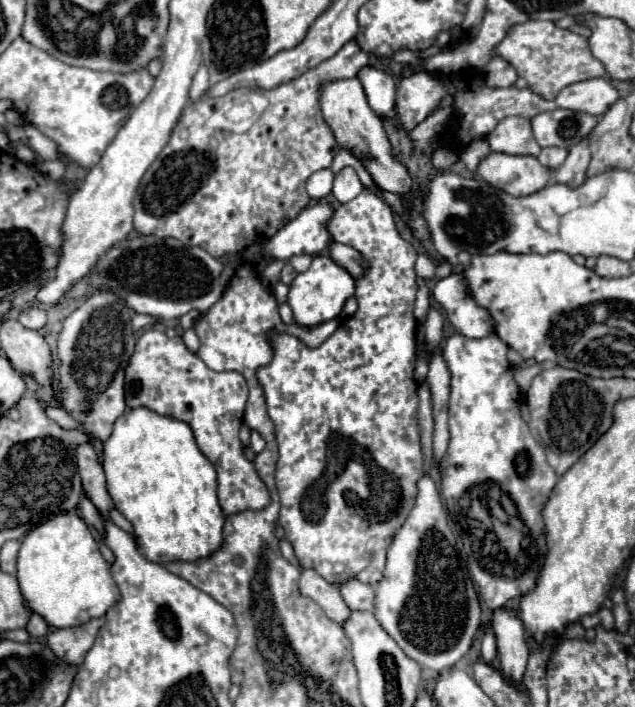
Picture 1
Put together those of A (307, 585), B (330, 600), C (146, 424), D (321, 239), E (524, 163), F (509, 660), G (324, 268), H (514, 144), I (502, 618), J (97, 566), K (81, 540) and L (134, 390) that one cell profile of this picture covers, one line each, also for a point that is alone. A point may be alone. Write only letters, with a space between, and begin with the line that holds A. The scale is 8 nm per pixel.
A B
C
D
E
F I
G
H
J K
L

